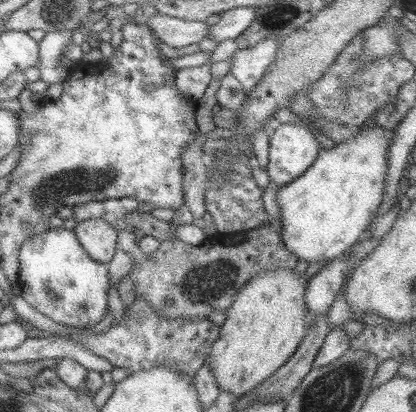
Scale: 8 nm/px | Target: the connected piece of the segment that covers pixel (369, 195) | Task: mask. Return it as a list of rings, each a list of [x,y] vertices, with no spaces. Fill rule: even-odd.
[[[381,126],[355,130],[354,137],[343,143],[327,143],[317,152],[317,157],[306,171],[277,189],[275,203],[279,206],[277,221],[281,224],[281,244],[296,260],[303,259],[307,264],[335,260],[367,232],[371,220],[379,214],[387,169],[387,149],[393,137],[393,129],[388,131]]]

